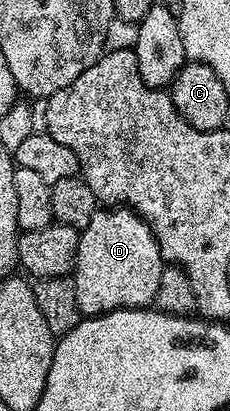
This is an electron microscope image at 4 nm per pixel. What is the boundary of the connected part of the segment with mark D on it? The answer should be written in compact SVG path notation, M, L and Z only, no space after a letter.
M101 207L95 215L91 215L91 223L87 223L85 229L80 230L81 238L79 239L79 251L75 259L75 267L72 271L72 279L75 283L75 299L79 299L79 311L85 317L98 317L100 313L110 313L116 309L143 309L152 306L157 299L159 291L159 279L161 273L165 270L166 262L161 255L161 248L155 238L153 232L149 229L149 225L137 213L131 209L124 207Z

